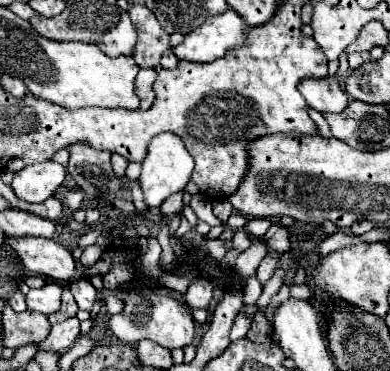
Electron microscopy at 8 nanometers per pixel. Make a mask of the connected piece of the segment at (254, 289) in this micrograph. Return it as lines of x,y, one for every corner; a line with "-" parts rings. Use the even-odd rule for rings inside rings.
256,276
248,278
248,282
244,284
244,304
254,304
260,292
262,292
262,284
256,280

